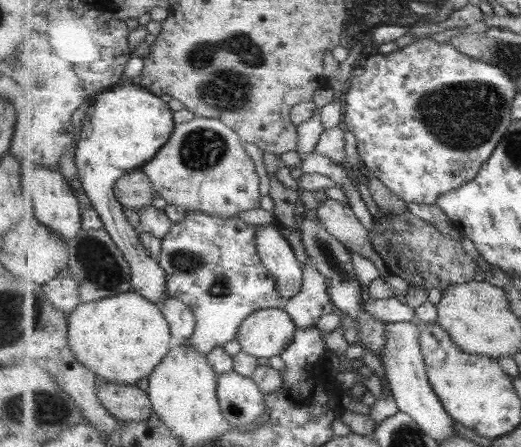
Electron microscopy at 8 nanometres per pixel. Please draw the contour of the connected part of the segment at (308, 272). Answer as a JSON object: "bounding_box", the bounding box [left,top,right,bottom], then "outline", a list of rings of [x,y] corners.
{"bounding_box":[284,255,332,329],"outline":[[[308,255],[303,268],[302,291],[293,296],[284,307],[299,329],[315,327],[323,316],[323,308],[332,302],[331,284],[327,276],[319,274],[317,268],[313,268]]]}

